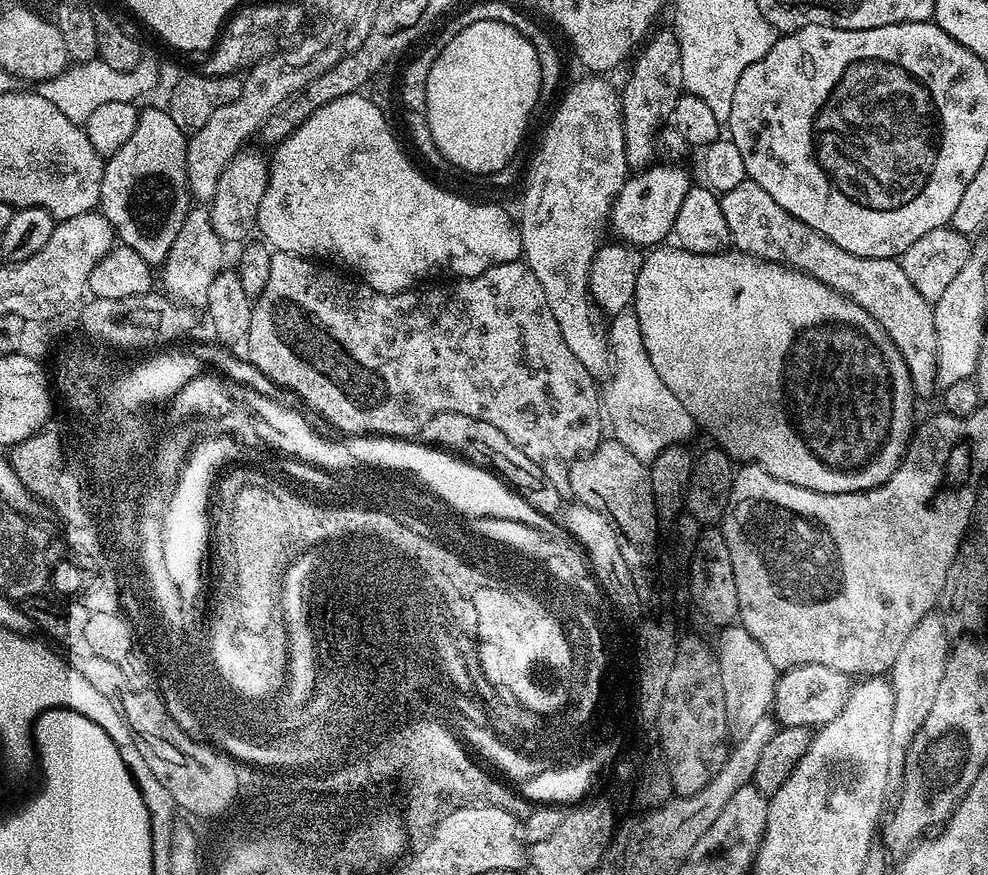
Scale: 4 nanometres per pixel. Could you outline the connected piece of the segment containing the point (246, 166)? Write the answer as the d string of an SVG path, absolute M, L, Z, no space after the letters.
M248 146L236 152L234 158L230 160L222 172L212 199L208 202L211 228L218 234L220 240L228 244L238 241L241 243L251 237L248 235L256 228L258 206L268 185L269 157L265 153L263 156L262 153L255 152L251 147Z

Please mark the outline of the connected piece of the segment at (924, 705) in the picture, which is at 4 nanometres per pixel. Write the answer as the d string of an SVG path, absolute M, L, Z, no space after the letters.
M935 611L926 614L914 631L907 636L902 651L894 662L890 673L890 683L894 690L894 722L890 722L890 774L889 785L899 785L904 776L904 756L908 753L910 742L914 742L914 734L918 734L922 722L926 722L926 714L930 711L942 682L942 674L946 670L950 651L950 634L944 626L944 619Z

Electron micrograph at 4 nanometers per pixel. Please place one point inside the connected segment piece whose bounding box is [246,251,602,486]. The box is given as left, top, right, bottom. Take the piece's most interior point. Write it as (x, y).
(488, 345)

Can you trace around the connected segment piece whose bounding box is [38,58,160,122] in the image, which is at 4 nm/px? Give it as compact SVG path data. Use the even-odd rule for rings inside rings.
M142 58L134 70L114 70L114 66L106 66L100 59L85 60L73 63L65 68L62 74L43 81L38 91L42 98L50 98L66 118L82 122L98 110L98 106L106 102L136 102L139 96L144 96L160 80L160 68L154 61Z

